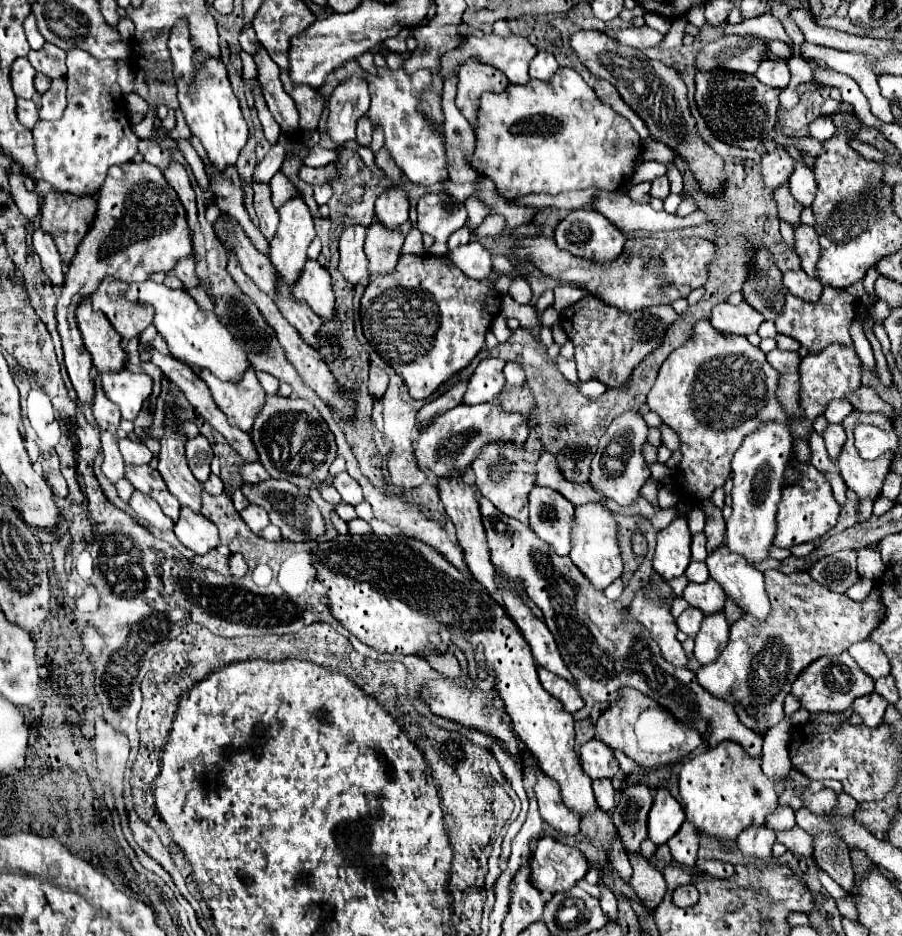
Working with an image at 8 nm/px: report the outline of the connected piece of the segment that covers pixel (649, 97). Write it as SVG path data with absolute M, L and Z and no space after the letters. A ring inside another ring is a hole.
M581 29L571 35L569 39L571 49L579 57L579 61L595 75L605 81L609 81L621 95L621 99L645 121L649 127L651 135L655 141L663 141L669 147L675 147L687 161L695 177L701 181L703 191L717 191L725 173L723 173L723 161L721 157L711 151L695 133L695 121L689 113L689 103L687 103L687 87L679 79L679 73L661 61L647 59L641 55L639 49L633 47L619 47L619 43L611 41L605 33L593 31L593 29ZM635 73L635 77L625 77ZM633 85L643 85L647 87L633 87Z

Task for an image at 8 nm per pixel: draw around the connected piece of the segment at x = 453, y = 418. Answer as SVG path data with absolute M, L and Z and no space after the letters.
M497 401L479 405L457 405L421 431L415 449L415 459L419 469L427 469L435 477L451 477L455 473L465 473L487 447L487 443L511 443L515 449L523 449L527 439L527 417L523 417L517 411L507 413L501 405L497 405Z

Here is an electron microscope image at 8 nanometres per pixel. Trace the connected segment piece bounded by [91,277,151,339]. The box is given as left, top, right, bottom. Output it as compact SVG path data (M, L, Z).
M107 277L91 295L91 301L93 309L105 313L123 339L139 337L141 331L151 325L151 309L143 309L143 305L127 305L127 299L123 297L123 281Z

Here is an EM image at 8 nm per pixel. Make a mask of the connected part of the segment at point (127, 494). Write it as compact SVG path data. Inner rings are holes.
M122 478L116 483L116 489L119 497L126 503L129 502L132 493L134 492L134 487L127 481L127 479Z

